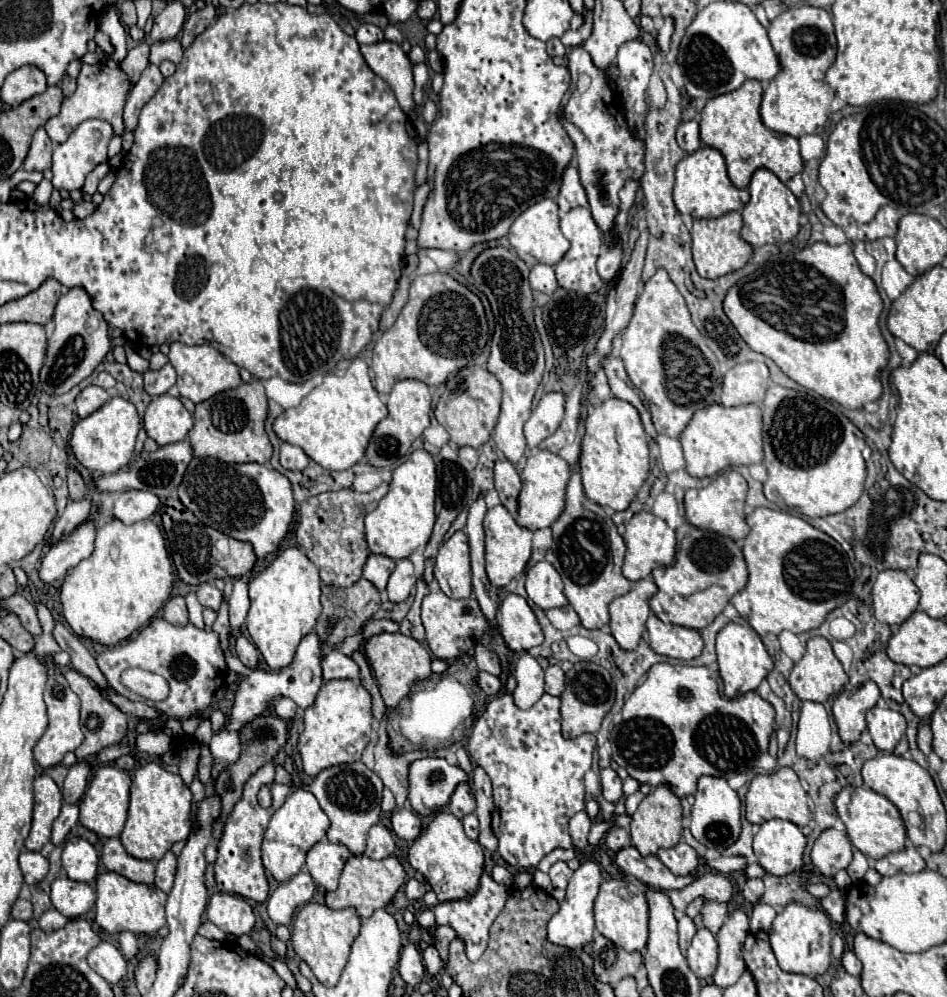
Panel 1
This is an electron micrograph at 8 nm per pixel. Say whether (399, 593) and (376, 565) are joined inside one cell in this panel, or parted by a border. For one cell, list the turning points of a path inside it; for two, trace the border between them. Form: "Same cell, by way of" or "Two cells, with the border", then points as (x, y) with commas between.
Two cells, with the border (385, 594), (389, 578), (391, 577), (392, 571), (395, 569), (396, 561)

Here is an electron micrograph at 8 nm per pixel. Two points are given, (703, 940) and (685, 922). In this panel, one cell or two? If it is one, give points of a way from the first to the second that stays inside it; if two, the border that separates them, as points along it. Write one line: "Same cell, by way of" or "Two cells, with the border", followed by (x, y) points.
Two cells, with the border (684, 952), (688, 948), (688, 945), (690, 945), (691, 940), (693, 939), (693, 936), (695, 936), (695, 934), (697, 933), (698, 929)

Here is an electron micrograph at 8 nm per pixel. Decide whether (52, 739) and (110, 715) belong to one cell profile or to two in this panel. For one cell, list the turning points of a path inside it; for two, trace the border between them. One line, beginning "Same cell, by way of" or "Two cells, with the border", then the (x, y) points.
Two cells, with the border (63, 670), (69, 688), (77, 694), (80, 700), (80, 723), (81, 728), (83, 728), (84, 740), (74, 752)

